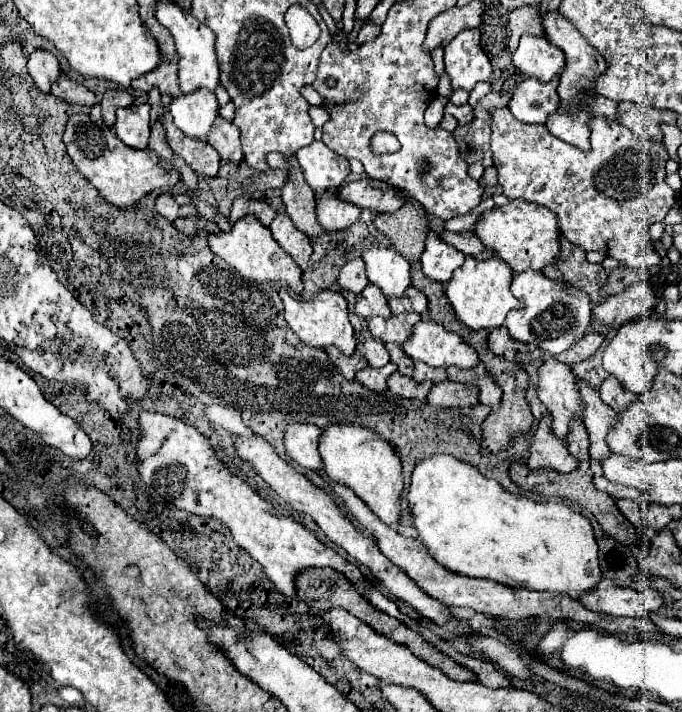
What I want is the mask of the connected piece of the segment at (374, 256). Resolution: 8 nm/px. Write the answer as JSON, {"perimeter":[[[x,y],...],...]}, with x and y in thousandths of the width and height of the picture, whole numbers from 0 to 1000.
{"perimeter":[[[543,350],[531,358],[537,369],[537,389],[557,403],[566,420],[587,420],[601,403],[601,372],[578,350]]]}

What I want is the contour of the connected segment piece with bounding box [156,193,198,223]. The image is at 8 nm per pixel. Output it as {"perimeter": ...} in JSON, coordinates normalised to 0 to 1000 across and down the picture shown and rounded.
{"perimeter":[[[243,271],[229,279],[229,296],[232,296],[243,310],[249,310],[249,313],[255,313],[255,310],[264,308],[264,305],[287,305],[287,302],[290,302],[284,288],[264,291],[264,288],[261,288],[249,274],[243,274]]]}

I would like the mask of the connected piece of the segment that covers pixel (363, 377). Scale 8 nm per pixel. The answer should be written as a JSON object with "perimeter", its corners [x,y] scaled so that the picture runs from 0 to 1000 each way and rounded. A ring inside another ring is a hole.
{"perimeter":[[[569,510],[569,513],[563,513],[563,515],[557,515],[557,518],[540,515],[540,518],[528,521],[528,527],[522,527],[522,535],[525,535],[528,541],[534,541],[537,546],[543,546],[543,549],[563,552],[563,549],[569,546],[566,535],[569,535],[569,529],[572,529],[578,521],[581,521],[581,513],[578,513],[578,510]]]}

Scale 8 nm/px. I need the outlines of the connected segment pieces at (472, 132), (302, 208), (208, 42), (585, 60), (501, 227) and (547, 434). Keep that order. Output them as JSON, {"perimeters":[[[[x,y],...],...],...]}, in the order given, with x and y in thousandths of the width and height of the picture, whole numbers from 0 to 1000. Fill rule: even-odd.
{"perimeters":[[[[716,131],[695,153],[695,170],[686,176],[674,176],[666,184],[666,195],[674,206],[674,218],[683,229],[707,229],[710,235],[721,232],[721,212],[718,212],[718,190],[721,181],[716,181],[718,170],[718,153],[716,150],[742,150],[748,142],[748,133],[739,131]]],[[[425,218],[425,249],[413,263],[413,282],[428,313],[449,327],[452,333],[469,333],[472,319],[463,310],[463,274],[446,254],[446,243],[434,229],[434,221]]],[[[229,4],[229,27],[252,46],[261,72],[261,108],[267,131],[284,131],[290,125],[317,128],[323,119],[323,97],[317,86],[317,55],[314,46],[284,27],[276,15],[267,15],[258,4]]],[[[795,18],[795,21],[798,21],[801,52],[818,69],[824,69],[830,77],[830,94],[821,105],[821,119],[818,119],[821,147],[804,164],[801,178],[812,192],[818,192],[818,195],[853,209],[853,212],[862,212],[865,209],[865,167],[871,164],[865,159],[865,145],[874,136],[871,111],[880,108],[891,91],[889,91],[886,80],[880,74],[874,74],[874,69],[868,63],[862,63],[859,55],[850,46],[845,46],[845,38],[839,38],[839,32],[833,32],[821,18]]],[[[754,279],[739,291],[718,294],[695,316],[695,322],[710,347],[733,361],[742,372],[748,372],[754,383],[765,383],[774,378],[795,383],[795,378],[812,369],[821,358],[821,319],[815,299],[786,285]]],[[[804,580],[792,588],[789,603],[780,614],[777,642],[774,642],[771,653],[777,659],[809,659],[818,664],[839,664],[848,656],[845,645],[836,639],[827,619],[812,614],[812,608],[806,603]]]]}

